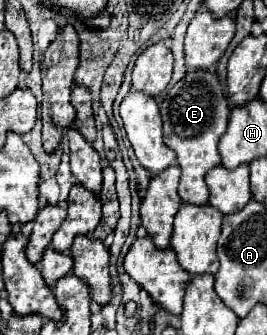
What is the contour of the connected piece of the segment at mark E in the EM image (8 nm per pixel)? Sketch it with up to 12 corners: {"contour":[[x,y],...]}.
{"contour":[[189,70],[161,104],[179,196],[205,204],[229,106],[213,70]]}

